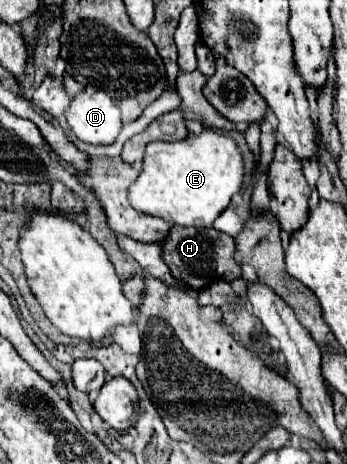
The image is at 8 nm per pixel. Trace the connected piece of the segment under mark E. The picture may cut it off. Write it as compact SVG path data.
M206 128L202 134L190 134L178 142L150 142L146 146L144 166L138 178L128 188L128 202L134 210L164 218L180 226L212 226L212 222L228 208L230 198L240 190L244 180L244 162L242 154L236 148L236 142L230 136L220 134L218 130Z

